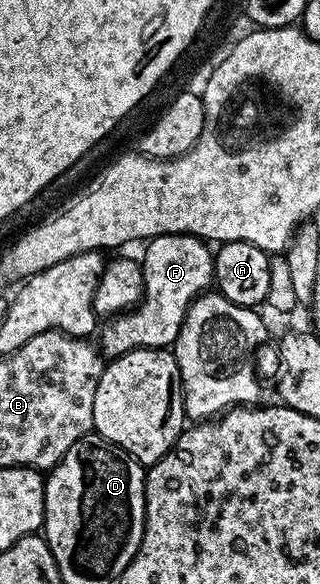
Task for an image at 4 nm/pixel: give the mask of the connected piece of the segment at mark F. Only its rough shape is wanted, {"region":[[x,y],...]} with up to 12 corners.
{"region":[[195,234],[145,246],[144,296],[103,323],[105,359],[171,347],[213,285]]}

